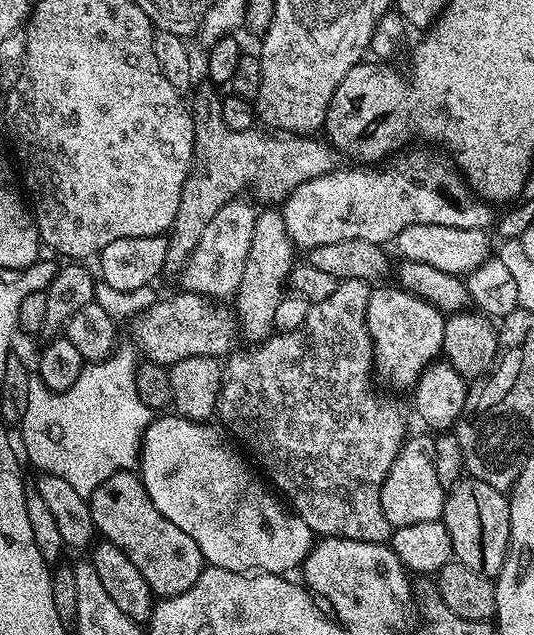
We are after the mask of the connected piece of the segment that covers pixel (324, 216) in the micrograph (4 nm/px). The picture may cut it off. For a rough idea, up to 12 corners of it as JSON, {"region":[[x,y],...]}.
{"region":[[447,153],[333,168],[282,202],[293,247],[487,231],[493,203]]}

